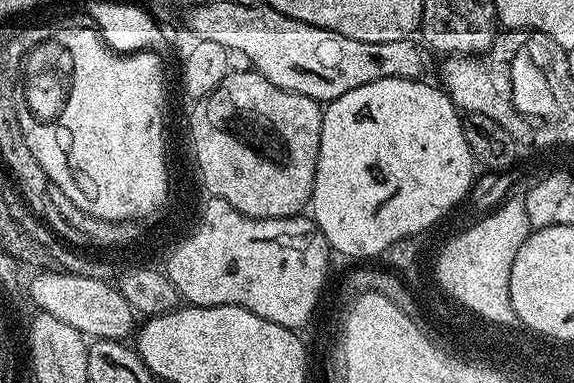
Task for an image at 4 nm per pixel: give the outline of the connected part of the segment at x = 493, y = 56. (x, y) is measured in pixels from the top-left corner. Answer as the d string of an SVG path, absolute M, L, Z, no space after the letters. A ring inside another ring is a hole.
M505 30L497 34L496 42L490 50L482 55L453 55L443 60L439 82L443 90L448 92L452 102L461 112L473 115L482 113L482 117L490 117L510 133L517 144L533 143L532 147L539 149L544 144L544 133L552 123L546 117L528 117L516 104L516 87L512 84L512 74L520 71L522 65L518 62L520 51L524 49L524 31Z

